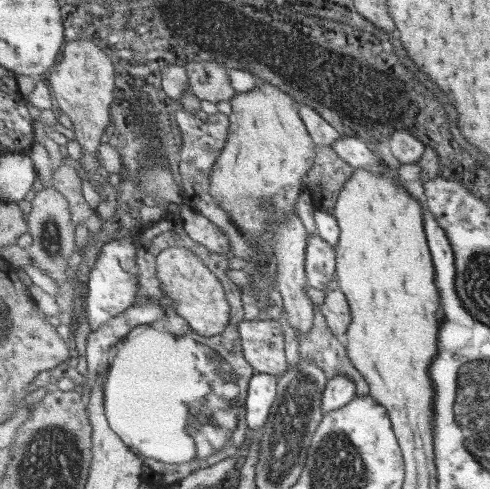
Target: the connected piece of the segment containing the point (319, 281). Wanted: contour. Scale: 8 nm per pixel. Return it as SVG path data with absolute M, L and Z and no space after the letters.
M318 233L308 238L306 273L309 285L327 292L327 285L337 280L336 249L324 241Z

